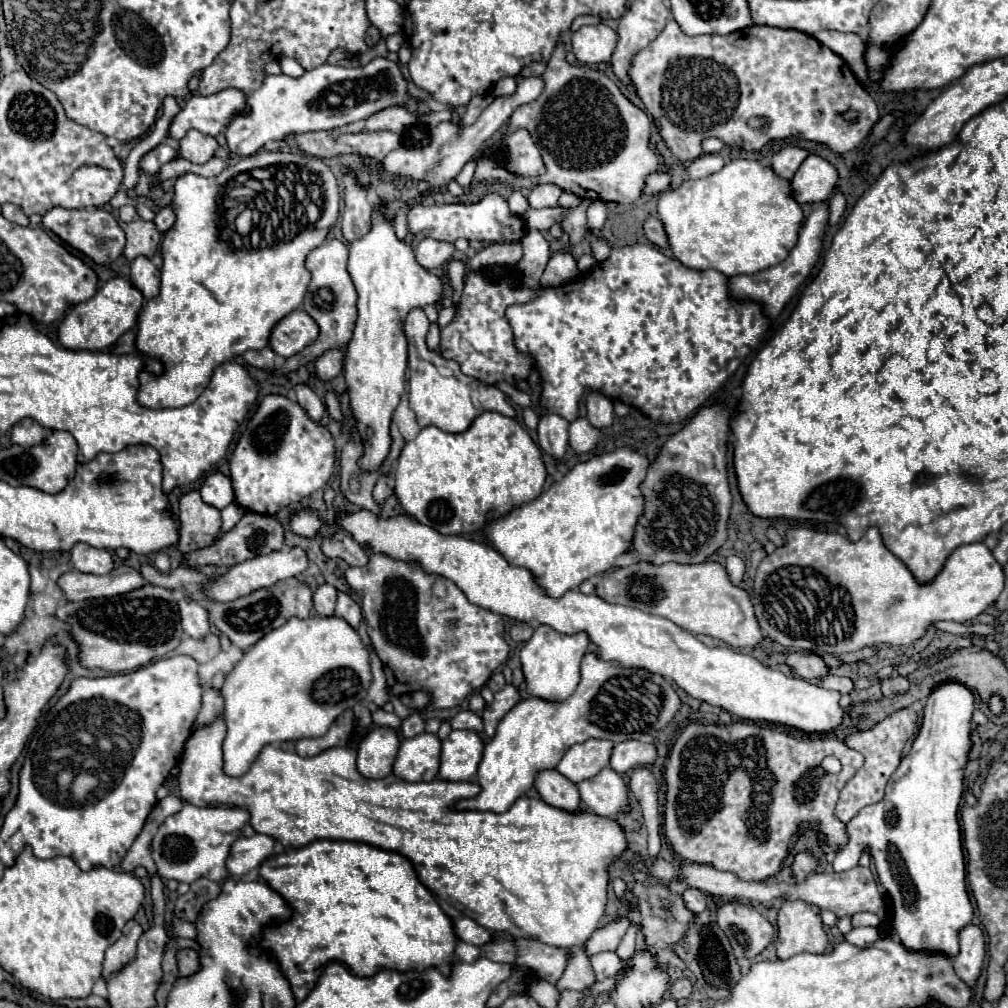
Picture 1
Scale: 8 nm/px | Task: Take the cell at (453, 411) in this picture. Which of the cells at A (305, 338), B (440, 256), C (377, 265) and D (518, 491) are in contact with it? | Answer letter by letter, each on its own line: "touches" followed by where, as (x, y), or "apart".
A: apart
B: apart
C: touches (407, 344)
D: touches (471, 424)

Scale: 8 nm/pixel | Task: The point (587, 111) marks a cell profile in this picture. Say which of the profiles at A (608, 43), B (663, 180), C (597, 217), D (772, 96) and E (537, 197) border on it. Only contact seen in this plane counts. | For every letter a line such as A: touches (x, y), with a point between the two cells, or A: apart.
A: touches (587, 65)
B: touches (646, 179)
C: touches (598, 200)
D: touches (651, 119)
E: touches (553, 183)

